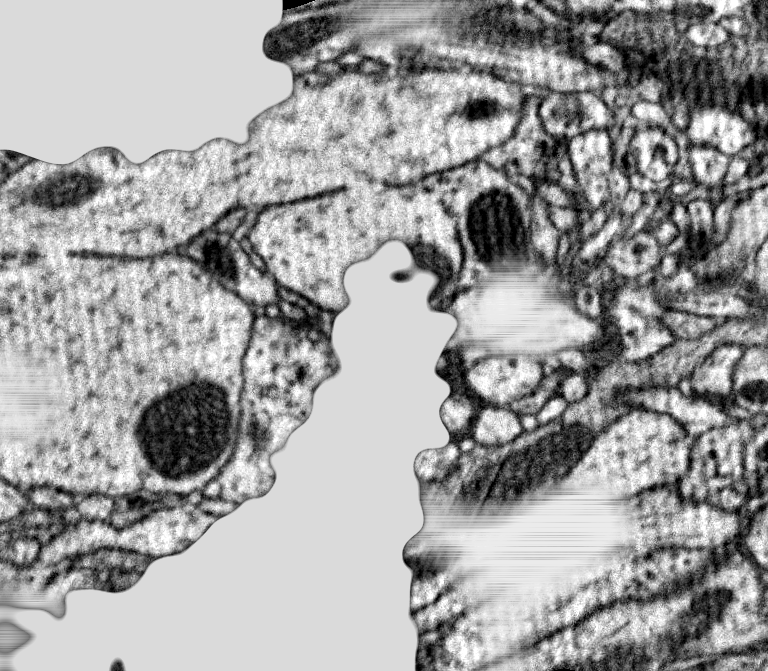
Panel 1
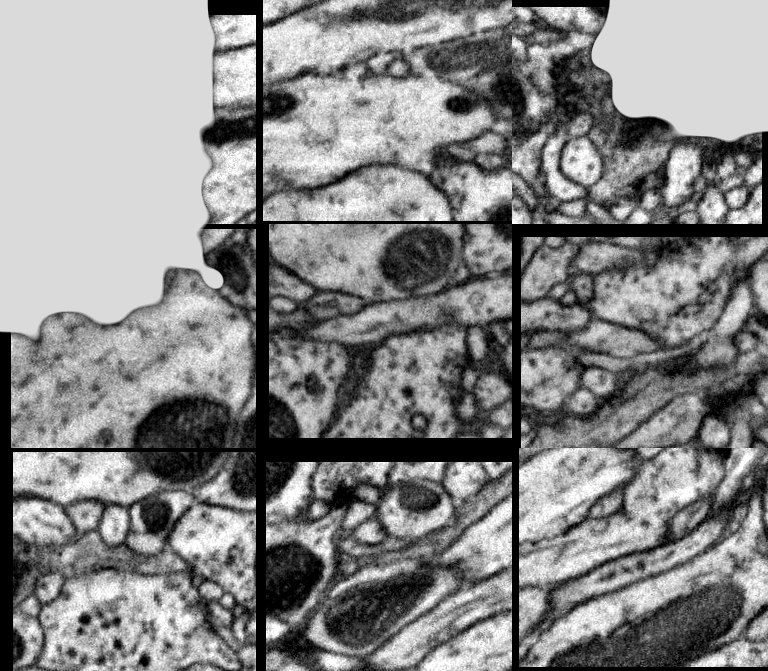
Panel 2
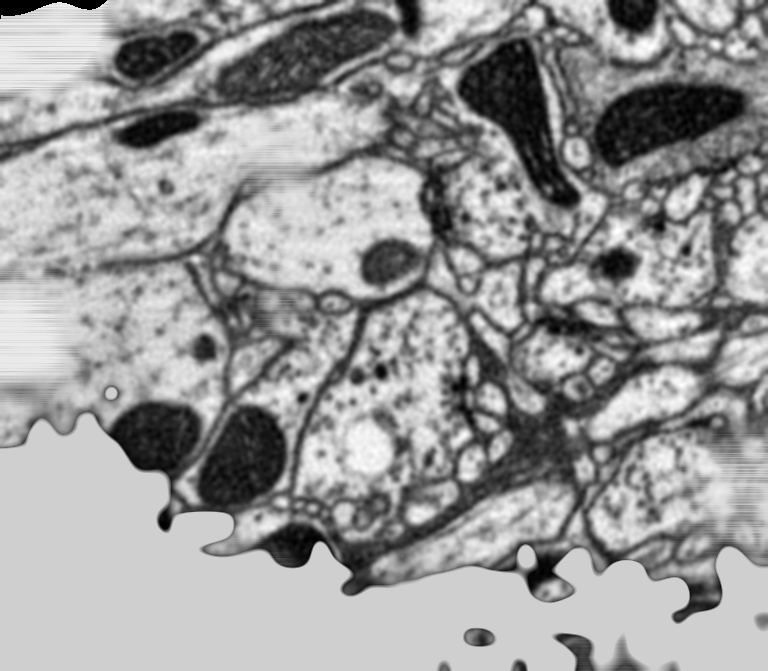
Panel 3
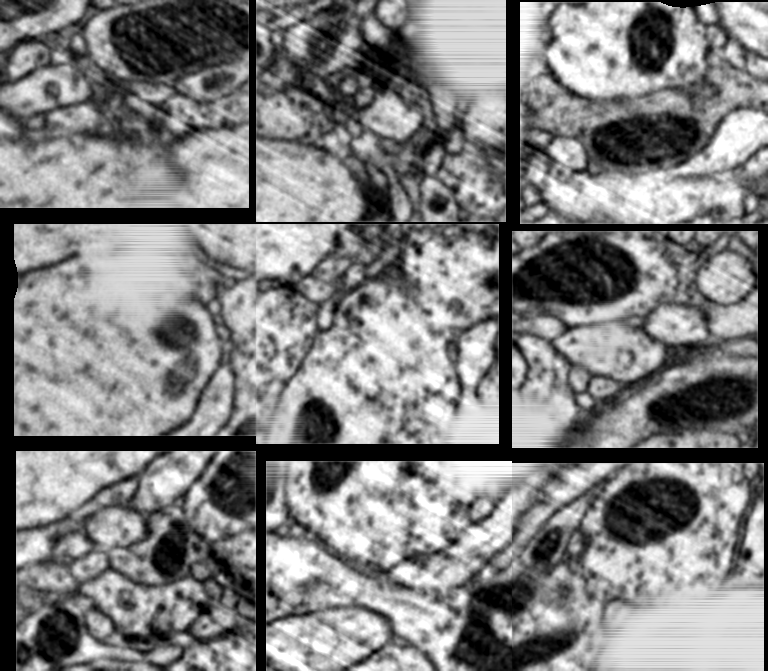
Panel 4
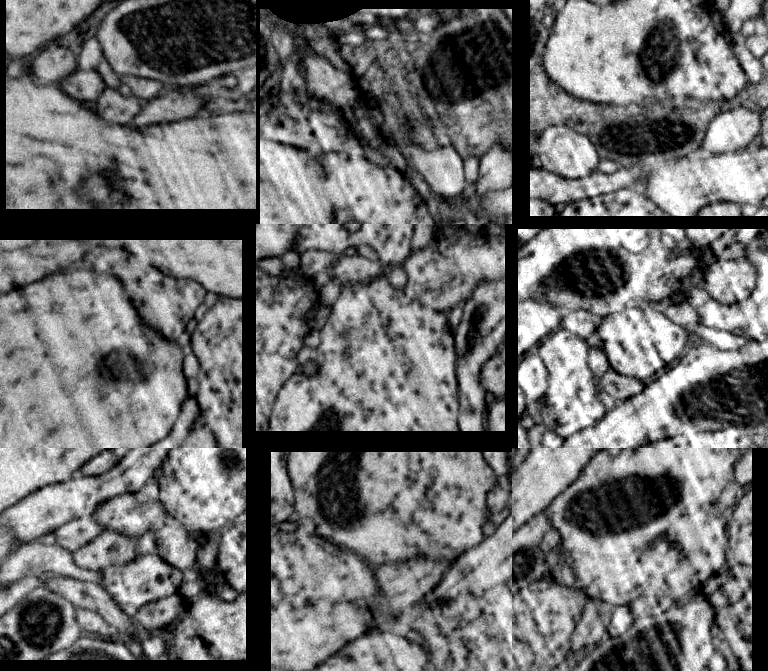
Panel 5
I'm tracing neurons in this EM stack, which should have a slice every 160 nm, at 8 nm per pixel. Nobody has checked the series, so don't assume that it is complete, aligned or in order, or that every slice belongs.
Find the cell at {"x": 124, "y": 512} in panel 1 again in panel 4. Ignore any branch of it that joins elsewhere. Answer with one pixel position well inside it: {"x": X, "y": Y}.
{"x": 171, "y": 546}

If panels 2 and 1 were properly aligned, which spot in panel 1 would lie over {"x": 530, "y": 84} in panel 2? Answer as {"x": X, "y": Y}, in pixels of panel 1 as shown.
{"x": 537, "y": 77}

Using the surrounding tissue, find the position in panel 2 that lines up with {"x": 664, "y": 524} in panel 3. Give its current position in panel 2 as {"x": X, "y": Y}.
{"x": 671, "y": 519}

